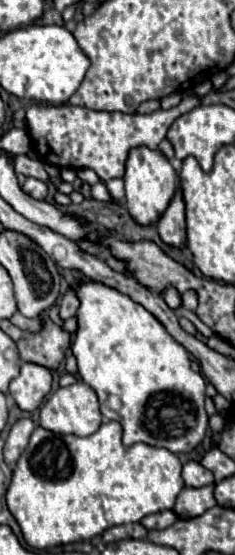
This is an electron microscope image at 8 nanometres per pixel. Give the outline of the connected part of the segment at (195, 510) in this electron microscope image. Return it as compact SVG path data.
M206 486L206 488L184 488L174 504L174 512L180 518L194 518L200 516L202 512L206 512L208 508L216 506L214 494L212 494L214 486Z

